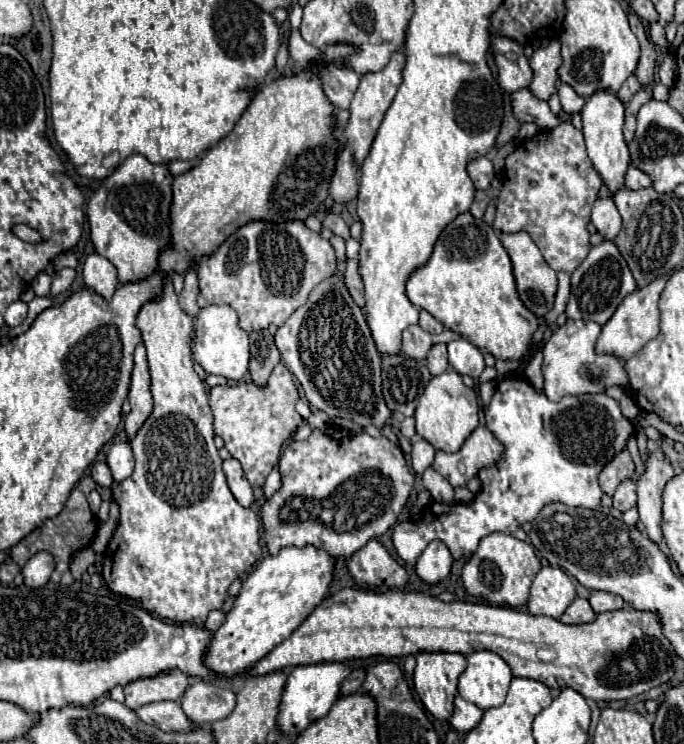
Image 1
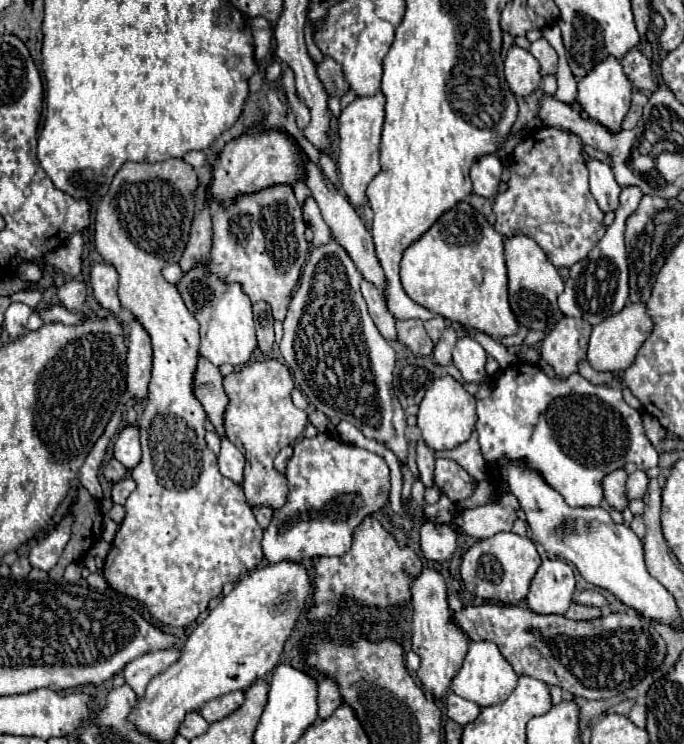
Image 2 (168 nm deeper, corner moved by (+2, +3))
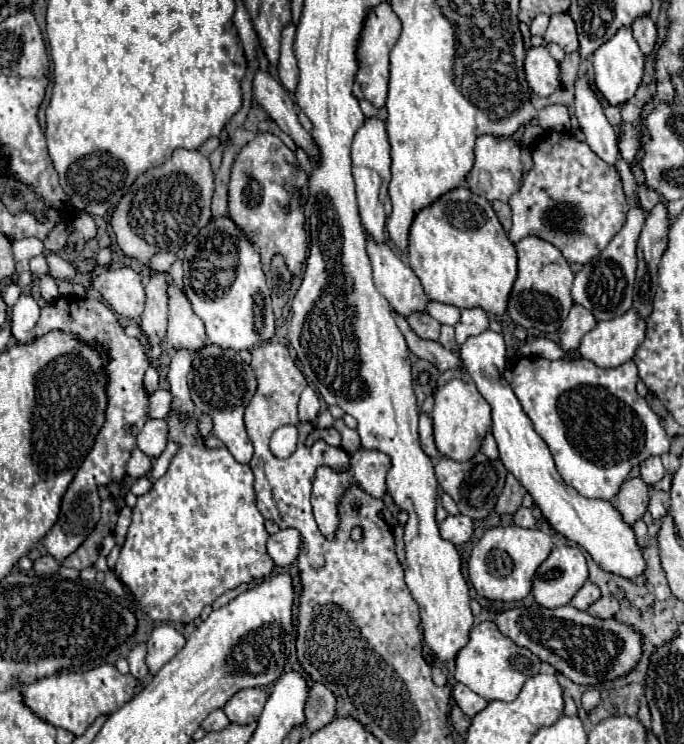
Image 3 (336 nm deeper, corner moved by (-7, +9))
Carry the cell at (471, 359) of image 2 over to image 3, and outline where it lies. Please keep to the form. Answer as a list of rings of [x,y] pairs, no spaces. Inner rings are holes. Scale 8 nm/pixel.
[[[485,330],[479,336],[471,336],[459,350],[467,374],[473,378],[481,396],[491,404],[493,410],[493,436],[501,448],[501,460],[507,470],[521,482],[521,486],[533,496],[535,504],[545,514],[547,522],[565,538],[583,546],[593,560],[607,572],[625,576],[637,584],[643,584],[645,560],[641,556],[641,546],[635,540],[633,530],[623,522],[621,514],[607,500],[591,500],[579,496],[571,486],[559,476],[551,452],[545,440],[533,430],[531,418],[521,410],[521,402],[513,394],[509,382],[503,378],[507,368],[505,340],[493,330]]]

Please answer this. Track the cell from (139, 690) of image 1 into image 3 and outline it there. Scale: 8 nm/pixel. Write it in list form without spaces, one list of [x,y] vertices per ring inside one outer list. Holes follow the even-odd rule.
[[[157,626],[147,642],[147,666],[151,674],[157,674],[161,666],[165,666],[181,648],[185,646],[185,638],[173,626]]]

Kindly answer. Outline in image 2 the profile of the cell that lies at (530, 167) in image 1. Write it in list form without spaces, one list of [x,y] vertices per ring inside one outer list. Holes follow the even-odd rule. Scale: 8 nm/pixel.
[[[544,126],[524,138],[512,152],[508,188],[494,198],[494,214],[496,232],[500,232],[502,236],[526,234],[534,238],[556,268],[570,268],[572,264],[588,256],[588,252],[604,236],[606,228],[602,226],[604,214],[588,190],[588,168],[584,160],[584,142],[580,140],[580,136],[576,136],[574,132],[564,132],[560,128]]]

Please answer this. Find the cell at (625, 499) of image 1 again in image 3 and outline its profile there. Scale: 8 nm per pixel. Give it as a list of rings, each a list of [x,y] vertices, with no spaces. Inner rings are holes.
[[[651,456],[651,458],[647,458],[641,464],[641,478],[649,486],[653,486],[655,482],[659,482],[663,478],[663,474],[665,474],[665,468],[663,468],[659,456]]]

